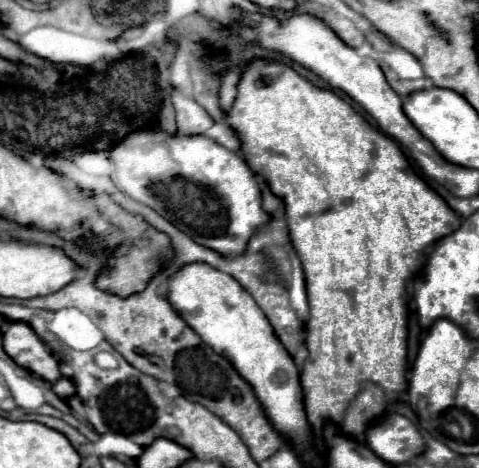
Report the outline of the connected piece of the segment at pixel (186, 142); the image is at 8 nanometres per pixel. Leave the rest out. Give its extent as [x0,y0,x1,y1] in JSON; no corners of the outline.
[108,128,270,258]

